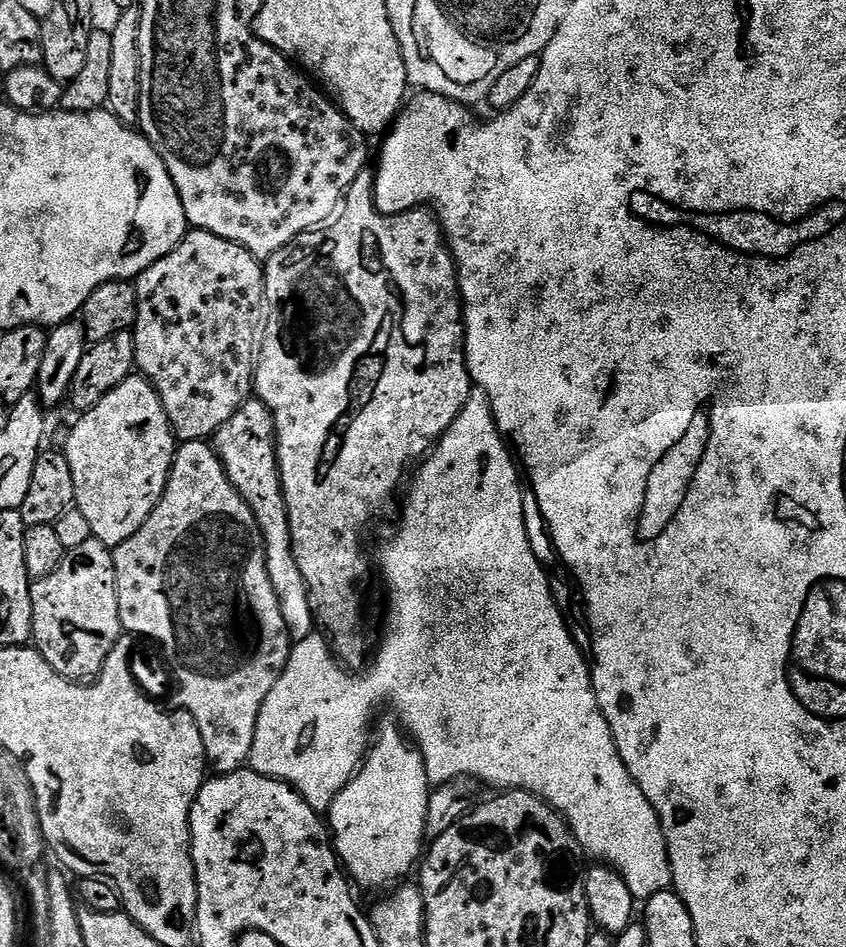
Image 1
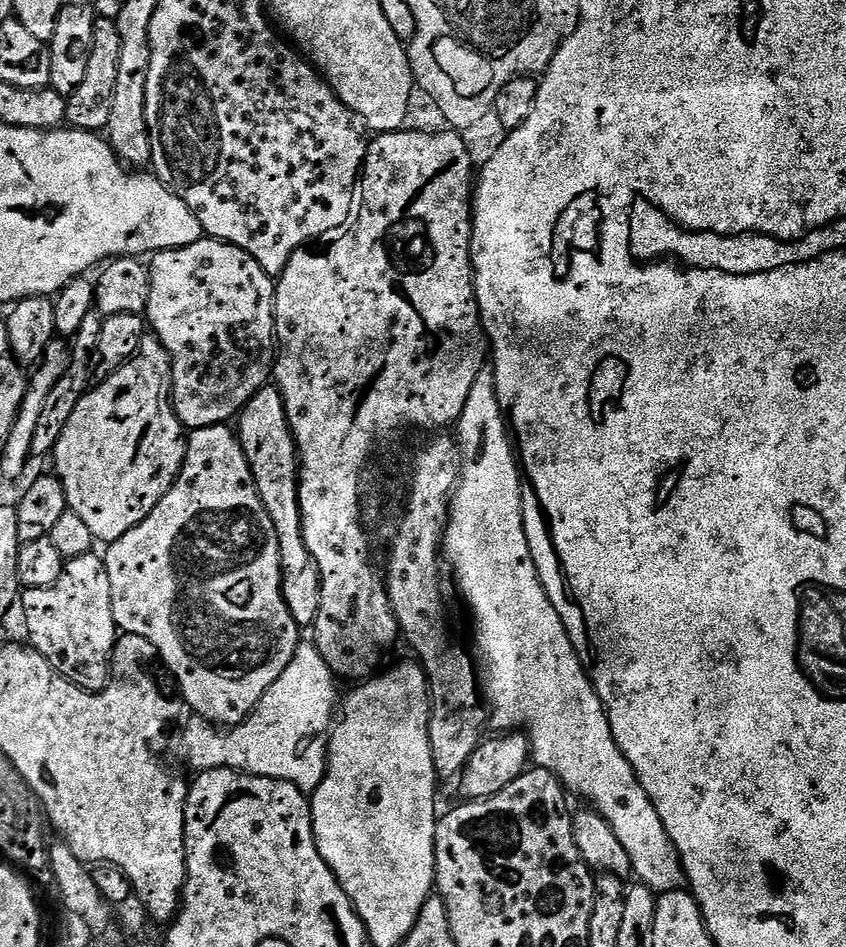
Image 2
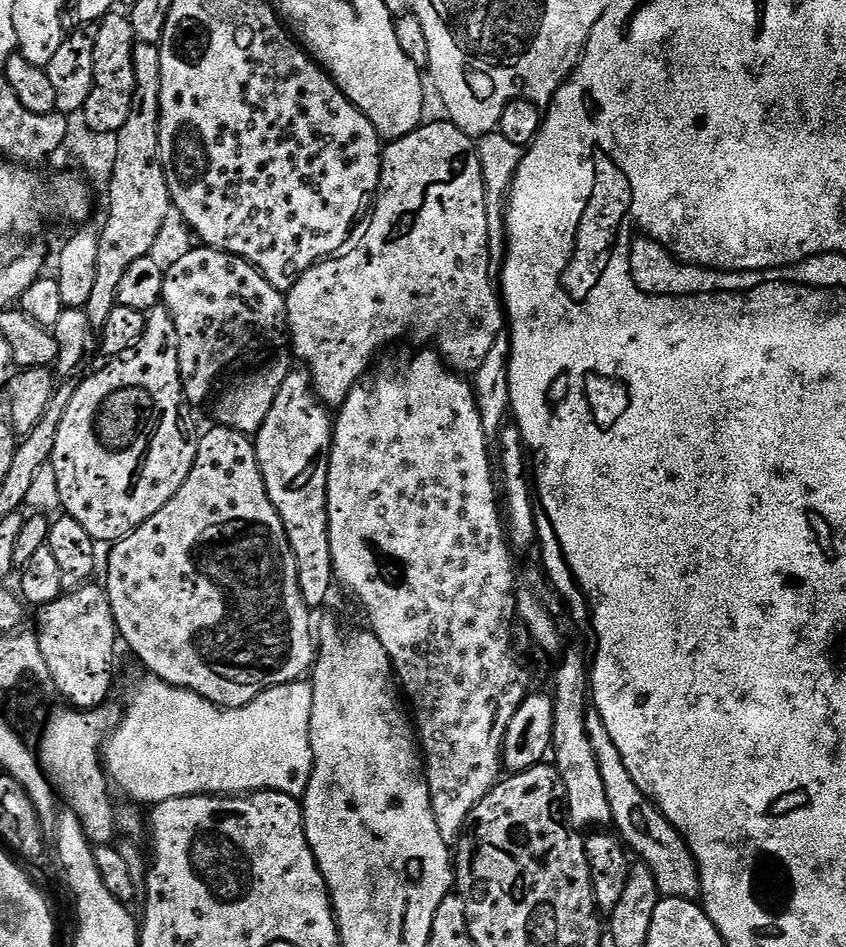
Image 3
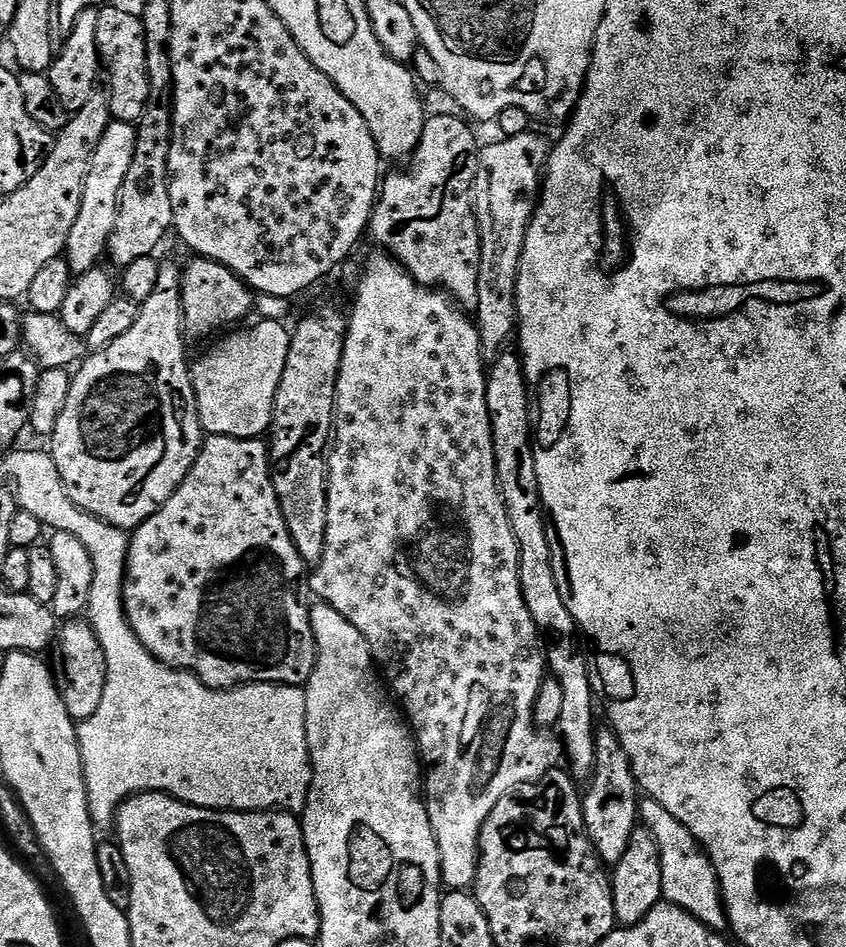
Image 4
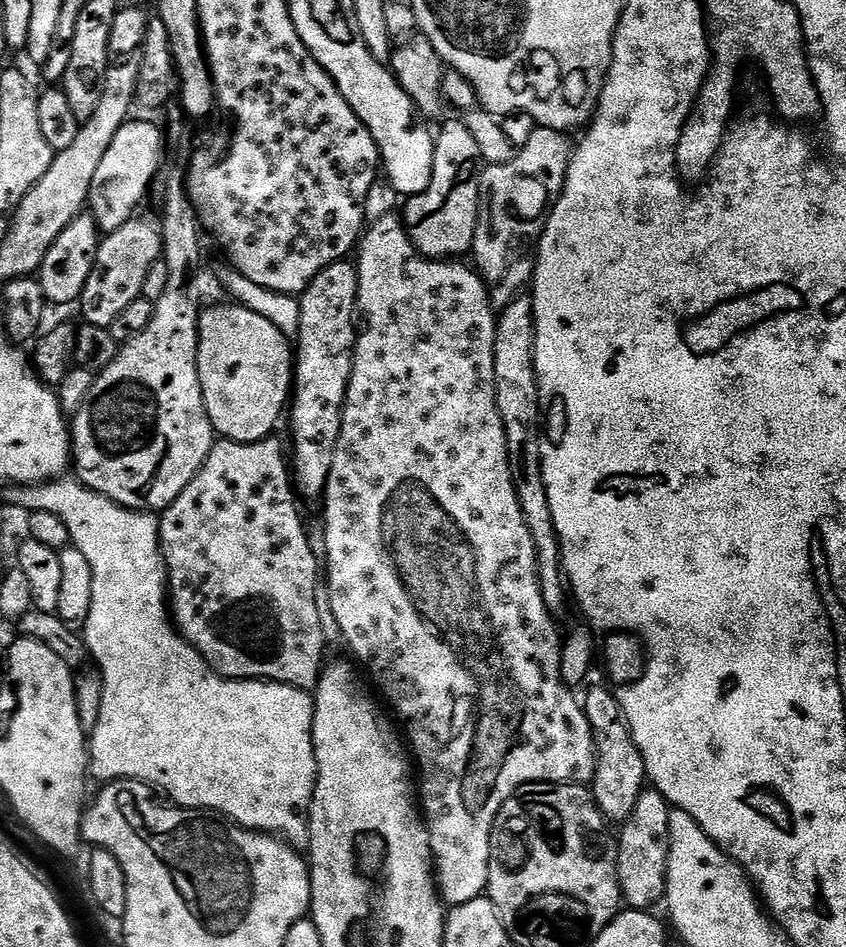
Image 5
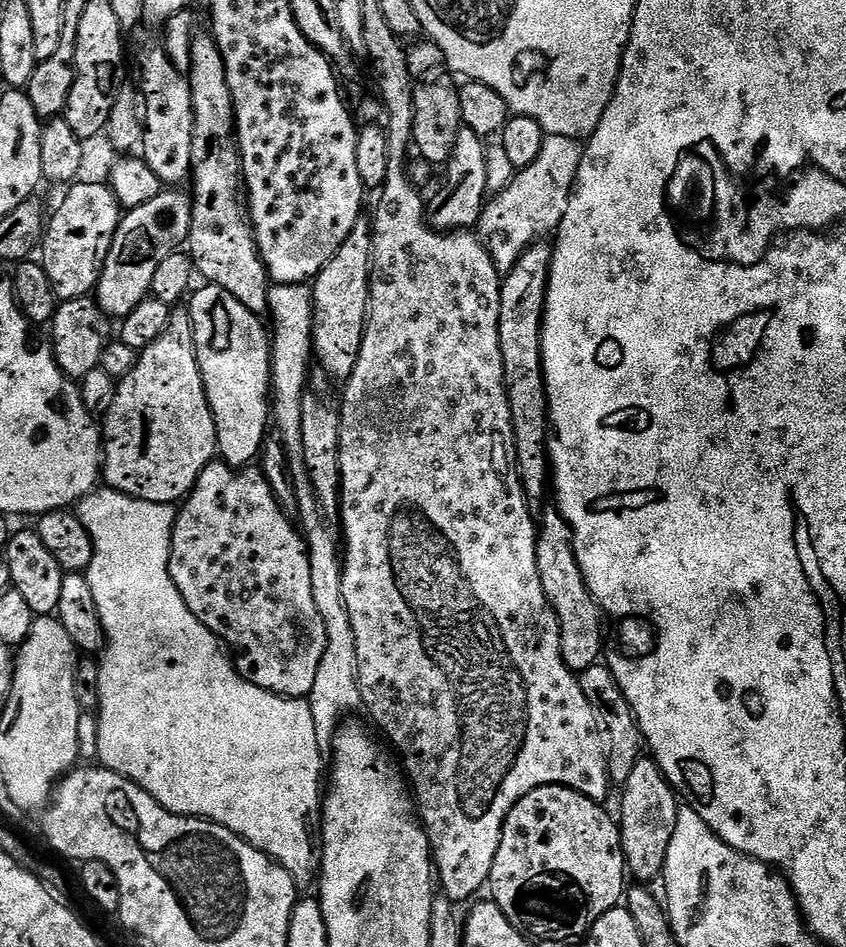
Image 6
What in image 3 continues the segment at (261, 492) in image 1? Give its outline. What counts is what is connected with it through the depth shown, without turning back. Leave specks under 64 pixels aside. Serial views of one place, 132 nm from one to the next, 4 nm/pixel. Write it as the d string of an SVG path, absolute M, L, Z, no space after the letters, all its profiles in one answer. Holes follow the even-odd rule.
M289 371L286 382L282 382L278 398L274 398L262 426L254 434L254 443L258 466L266 482L266 494L270 494L270 502L274 502L278 518L282 518L282 526L286 530L294 562L298 566L298 590L302 590L302 598L308 609L317 610L316 608L327 602L332 584L337 583L328 533L328 456L332 452L334 416L317 396L316 389L312 386L312 377L307 371L299 371Z

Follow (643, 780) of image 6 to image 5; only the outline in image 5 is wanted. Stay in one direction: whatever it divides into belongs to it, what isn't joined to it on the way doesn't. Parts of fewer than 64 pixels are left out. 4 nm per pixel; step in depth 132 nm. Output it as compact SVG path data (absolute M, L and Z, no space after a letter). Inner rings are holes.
M646 790L634 802L634 810L623 821L621 832L618 832L618 878L623 903L632 910L652 910L655 904L665 899L668 891L668 851L670 850L670 822L673 820L670 805L663 794L655 790Z

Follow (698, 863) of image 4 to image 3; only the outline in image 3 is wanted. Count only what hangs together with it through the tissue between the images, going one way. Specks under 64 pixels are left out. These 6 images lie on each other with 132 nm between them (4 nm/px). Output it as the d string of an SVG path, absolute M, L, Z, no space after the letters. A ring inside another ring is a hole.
M589 715L588 733L598 758L598 766L602 769L602 778L606 781L612 824L620 839L635 855L637 852L644 859L641 861L654 874L661 897L685 896L687 900L696 900L700 896L700 871L696 868L696 860L688 843L659 808L644 797L642 790L634 786L634 778L630 778L630 770L626 770L626 762L622 762L622 754L618 754L618 746L614 746L600 716Z

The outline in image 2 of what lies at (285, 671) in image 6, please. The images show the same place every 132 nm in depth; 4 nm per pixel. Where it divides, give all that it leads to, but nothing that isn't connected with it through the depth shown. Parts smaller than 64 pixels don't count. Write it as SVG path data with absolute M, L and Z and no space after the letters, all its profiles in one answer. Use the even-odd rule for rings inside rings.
M228 424L193 428L187 433L184 461L176 481L166 495L160 499L158 506L134 530L122 534L113 544L107 545L102 552L106 566L106 574L110 574L110 598L114 610L114 622L121 633L138 634L138 638L146 638L156 647L163 667L176 668L180 672L180 680L184 680L184 697L189 709L201 716L201 721L209 720L212 724L220 724L221 729L237 727L251 716L258 702L278 682L282 670L290 666L298 646L302 642L300 628L296 625L293 609L284 600L284 583L282 582L282 558L278 550L278 530L274 530L274 522L270 522L270 514L266 514L266 506L262 506L262 498L258 498L258 490L254 482L254 474L250 470L250 462L246 462L246 454L240 445L240 437L231 432Z

